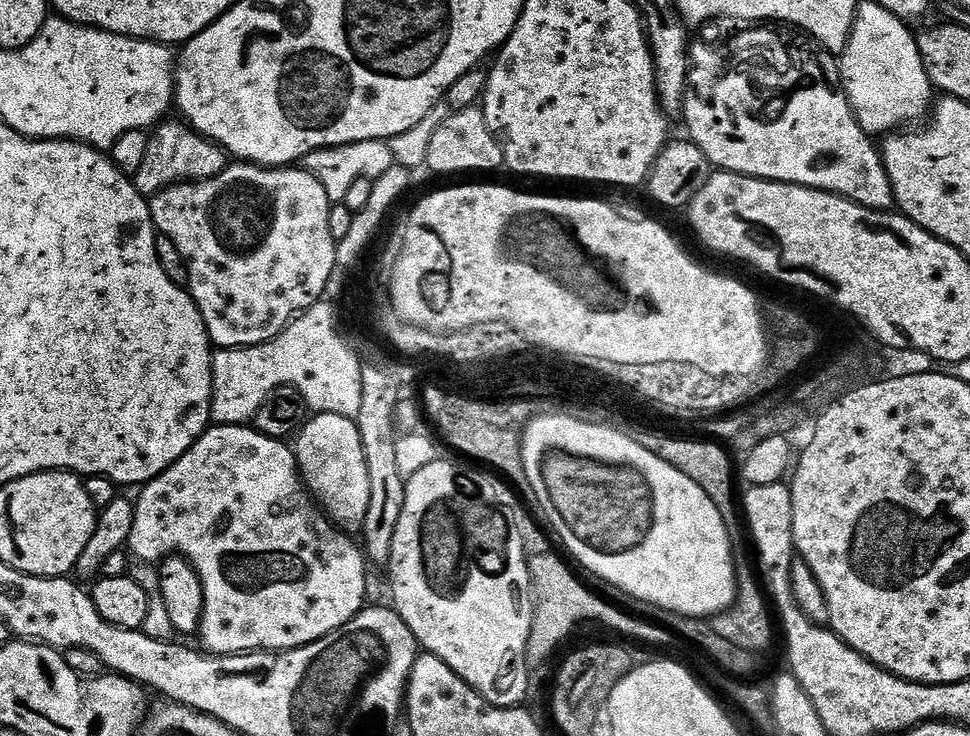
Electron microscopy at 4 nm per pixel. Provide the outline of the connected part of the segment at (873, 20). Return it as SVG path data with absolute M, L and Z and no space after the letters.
M875 2L862 5L857 10L856 20L853 19L851 25L852 36L839 57L839 60L841 59L840 76L844 79L842 91L852 103L862 130L869 134L877 134L876 132L888 134L901 126L923 121L929 115L934 103L934 89L924 69L913 29L908 29L911 27L905 21L899 20Z

